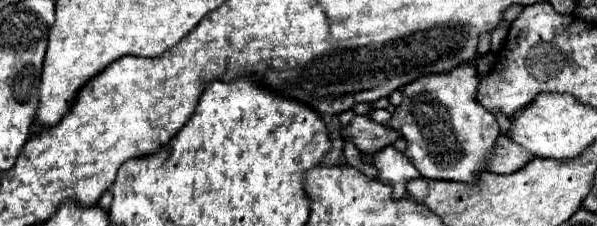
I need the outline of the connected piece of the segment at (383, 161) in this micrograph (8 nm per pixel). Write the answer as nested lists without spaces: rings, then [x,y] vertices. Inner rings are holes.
[[[393,146],[383,148],[375,154],[373,166],[379,170],[379,180],[393,188],[393,198],[405,198],[405,184],[411,178],[417,178],[417,168],[409,162],[409,158]]]

